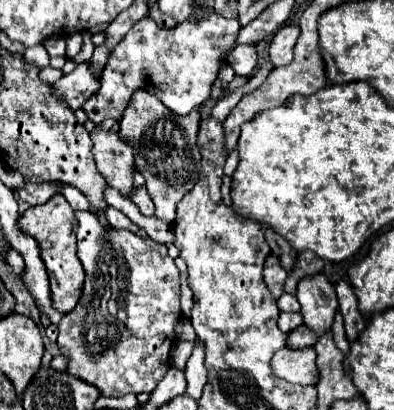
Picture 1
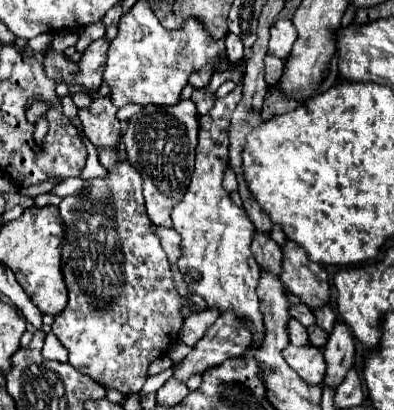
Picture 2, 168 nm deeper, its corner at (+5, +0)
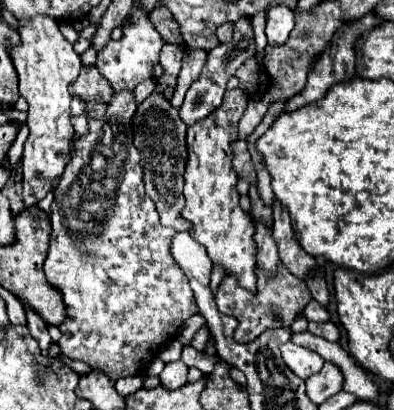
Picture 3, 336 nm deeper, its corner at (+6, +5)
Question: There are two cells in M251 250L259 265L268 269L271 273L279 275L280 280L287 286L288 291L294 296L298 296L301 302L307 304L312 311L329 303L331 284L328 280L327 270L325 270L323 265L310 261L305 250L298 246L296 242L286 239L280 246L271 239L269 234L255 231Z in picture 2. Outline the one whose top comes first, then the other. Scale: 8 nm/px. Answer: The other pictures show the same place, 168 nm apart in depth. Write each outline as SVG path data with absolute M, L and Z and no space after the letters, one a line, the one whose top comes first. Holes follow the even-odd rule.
M255 231L251 250L261 267L268 269L271 273L280 275L282 271L282 249L278 243L271 239L269 234Z
M286 239L281 249L282 271L279 278L288 291L298 296L312 311L329 303L331 284L323 265L310 261L305 250L292 240Z

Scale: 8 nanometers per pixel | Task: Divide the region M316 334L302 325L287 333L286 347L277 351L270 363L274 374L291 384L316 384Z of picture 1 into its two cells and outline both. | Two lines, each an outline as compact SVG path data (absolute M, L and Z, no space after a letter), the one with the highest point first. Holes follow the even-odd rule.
M305 325L299 326L287 333L286 347L298 349L315 346L315 343L317 343L316 334L307 329Z
M314 346L293 349L283 347L270 363L274 374L291 384L308 386L316 384L316 358Z

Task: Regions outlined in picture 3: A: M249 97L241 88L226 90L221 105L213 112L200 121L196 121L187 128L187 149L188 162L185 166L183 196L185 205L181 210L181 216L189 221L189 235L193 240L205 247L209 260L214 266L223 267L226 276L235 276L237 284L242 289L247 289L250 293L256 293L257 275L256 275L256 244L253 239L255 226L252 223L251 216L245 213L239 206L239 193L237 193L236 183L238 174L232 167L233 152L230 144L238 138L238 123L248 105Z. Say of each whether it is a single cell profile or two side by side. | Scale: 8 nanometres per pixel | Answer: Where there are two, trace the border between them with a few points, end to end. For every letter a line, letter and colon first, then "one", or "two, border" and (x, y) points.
A: one

